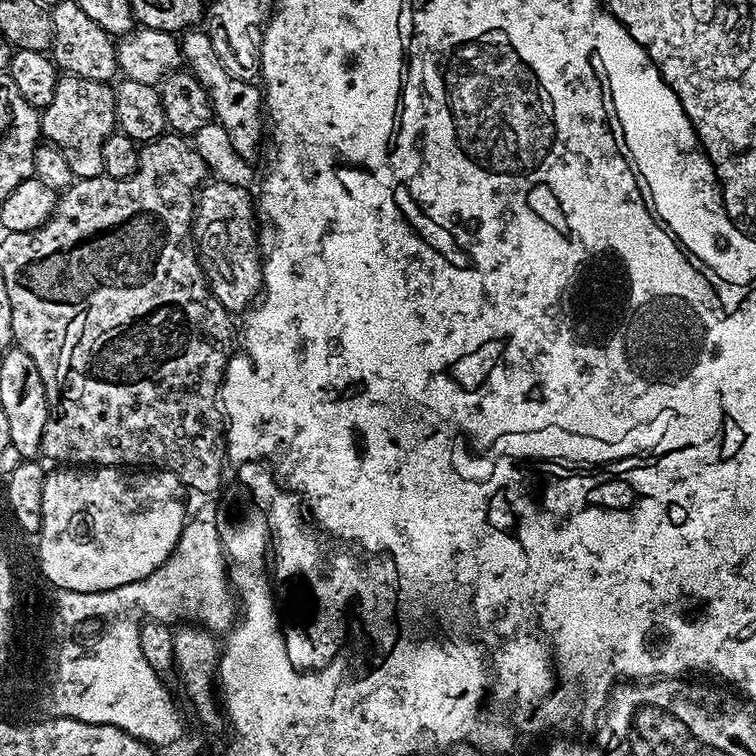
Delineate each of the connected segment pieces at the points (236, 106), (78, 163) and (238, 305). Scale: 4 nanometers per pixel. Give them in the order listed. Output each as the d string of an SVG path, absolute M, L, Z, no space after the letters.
M200 28L187 29L179 39L180 53L187 69L202 86L208 96L215 121L221 125L230 137L230 143L240 158L255 159L262 134L266 132L266 118L261 89L248 82L245 77L234 76L220 62L210 35Z
M61 75L54 90L50 106L40 112L40 130L45 141L49 140L64 155L73 177L85 180L101 175L104 170L102 146L106 137L117 131L116 89L111 83L94 82L90 78Z
M217 180L205 183L198 194L197 211L193 217L193 241L200 257L200 267L208 280L211 292L230 314L243 313L255 301L263 281L263 259L258 245L253 193L247 188Z

